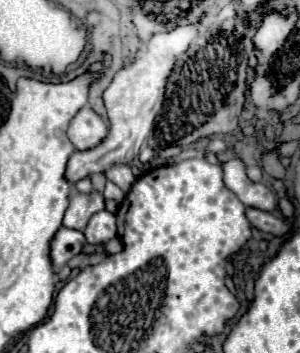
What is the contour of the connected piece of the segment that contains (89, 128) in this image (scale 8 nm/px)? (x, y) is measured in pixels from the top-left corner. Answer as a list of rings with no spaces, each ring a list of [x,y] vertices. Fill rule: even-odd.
[[[88,105],[82,107],[68,127],[68,139],[78,151],[88,151],[100,145],[108,135],[108,127]]]

